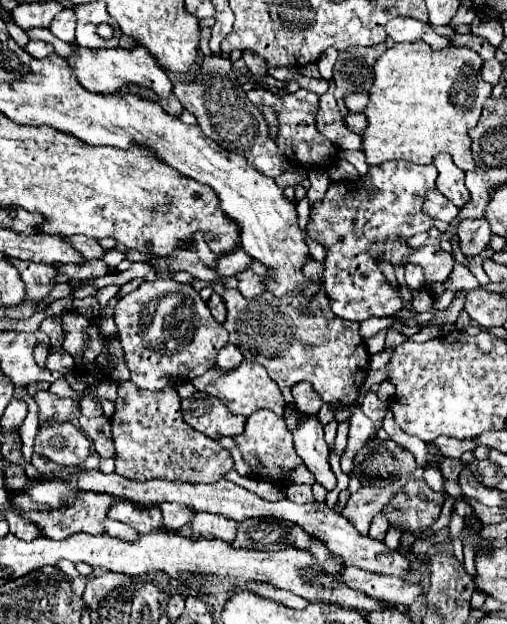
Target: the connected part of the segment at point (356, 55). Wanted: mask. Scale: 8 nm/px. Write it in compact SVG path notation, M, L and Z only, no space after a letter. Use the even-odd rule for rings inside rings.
M378 44L378 46L370 46L370 48L348 48L348 50L342 50L338 54L338 60L334 64L334 82L336 82L336 100L340 102L340 108L342 108L342 100L346 94L350 92L356 92L356 90L370 90L372 88L372 82L374 82L374 64L376 60L384 54L386 46L384 44Z

